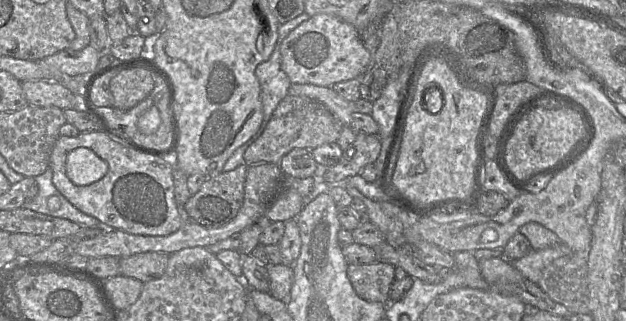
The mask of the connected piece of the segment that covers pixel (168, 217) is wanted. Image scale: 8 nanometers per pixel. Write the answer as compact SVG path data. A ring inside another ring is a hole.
M100 130L80 133L76 137L60 135L52 148L49 168L53 172L52 182L59 192L77 209L95 217L107 229L125 231L134 235L167 236L176 232L185 222L186 214L175 200L173 170L168 160L137 151ZM79 147L91 149L108 164L107 174L99 181L87 186L75 185L66 175L67 155Z

